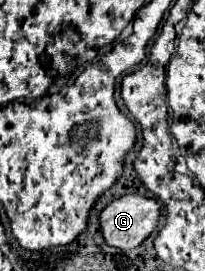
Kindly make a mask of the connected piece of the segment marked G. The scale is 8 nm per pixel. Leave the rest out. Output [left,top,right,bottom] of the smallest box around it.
[99,194,159,250]

